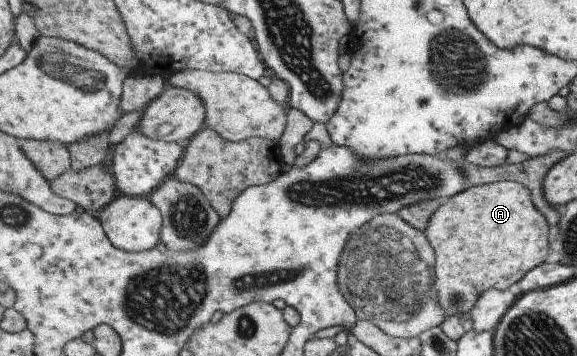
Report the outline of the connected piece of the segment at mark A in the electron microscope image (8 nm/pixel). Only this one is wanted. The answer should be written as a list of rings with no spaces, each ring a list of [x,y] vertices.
[[[502,181],[471,186],[443,201],[434,213],[424,234],[436,250],[436,290],[440,306],[450,318],[457,314],[469,314],[480,297],[490,289],[514,289],[520,279],[549,257],[549,225],[534,204],[531,190],[514,181]]]

